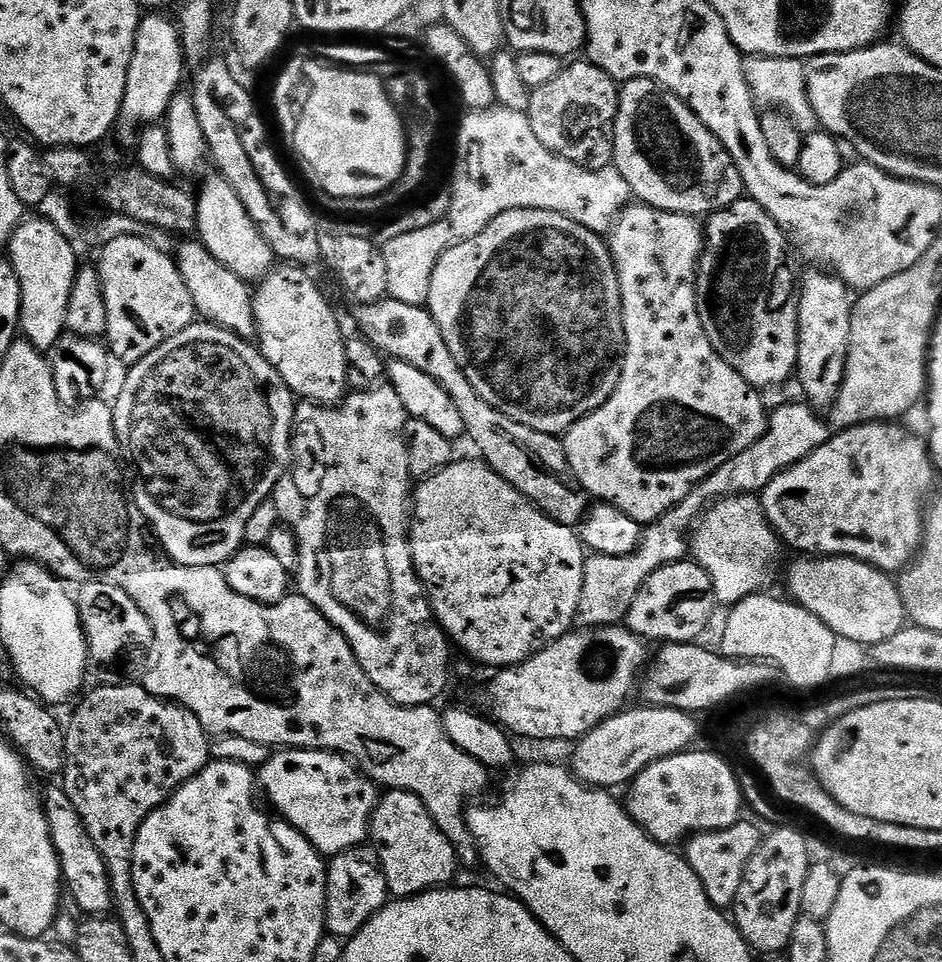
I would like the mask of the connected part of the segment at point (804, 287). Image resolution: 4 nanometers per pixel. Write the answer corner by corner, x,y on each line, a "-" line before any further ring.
808,270
812,272
803,273
802,279
798,284
798,303
800,309
798,310
798,322
800,323
800,333
798,334
798,362
796,363
795,375
800,376
800,388
805,392
807,403
811,404
813,408
817,410
831,409
832,405
836,403
838,397
840,397
840,387
844,381
844,375
846,374
846,358
848,357
848,347
850,346
850,322
852,321
852,306
854,303
853,293
850,291
847,284
840,279
839,276
827,271
827,270

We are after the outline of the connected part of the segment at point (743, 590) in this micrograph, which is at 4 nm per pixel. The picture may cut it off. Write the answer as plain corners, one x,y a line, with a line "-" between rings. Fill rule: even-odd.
752,494
738,496
726,496
723,500
716,501
705,511
695,525
690,536
690,556
697,564
710,574
710,582
714,586
717,605
733,606
742,602
748,595
763,593
771,589
772,579
780,568
780,548
782,541
776,535
776,531
770,526
770,522
764,513
764,507
759,499

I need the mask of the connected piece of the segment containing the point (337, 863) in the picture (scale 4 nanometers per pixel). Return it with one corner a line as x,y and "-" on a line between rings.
371,846
351,848
331,857
328,864
328,897
324,911
324,927
333,936
350,938
376,912
389,903
390,893
386,874
376,849

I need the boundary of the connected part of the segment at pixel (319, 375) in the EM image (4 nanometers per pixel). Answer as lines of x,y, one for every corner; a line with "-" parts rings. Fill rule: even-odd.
276,266
255,285
252,305
256,315
258,347
270,366
282,374
282,382
286,382
293,396
304,402
335,406
350,391
350,369
344,349
346,336
340,333
340,320
328,305
323,290
304,272
307,271
300,266

